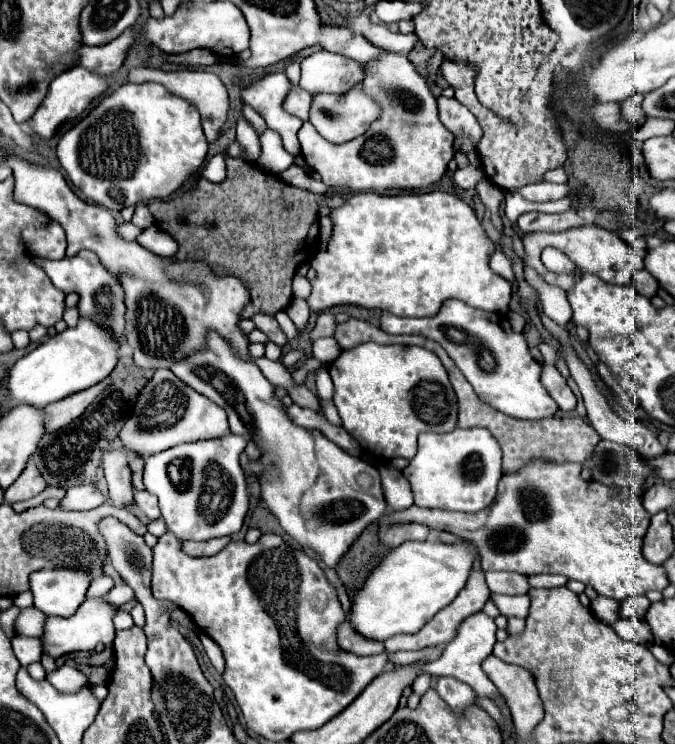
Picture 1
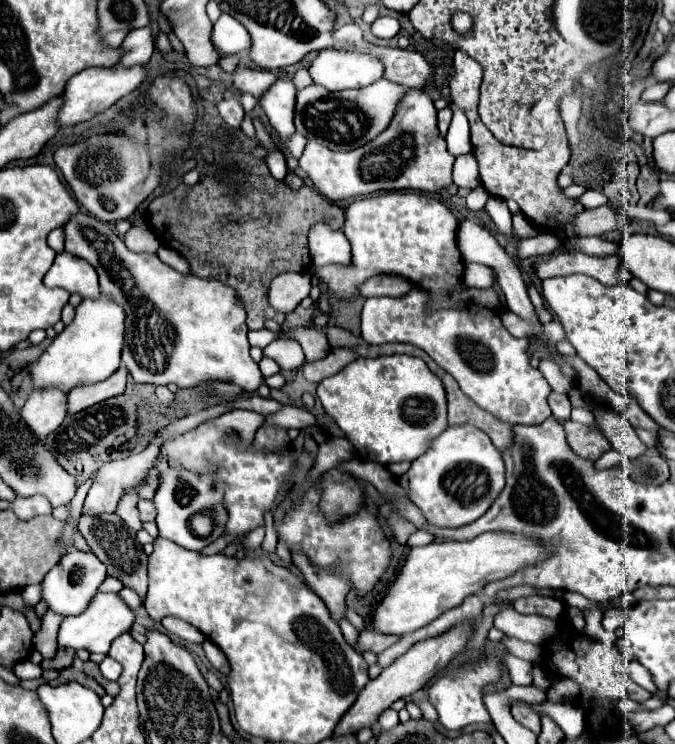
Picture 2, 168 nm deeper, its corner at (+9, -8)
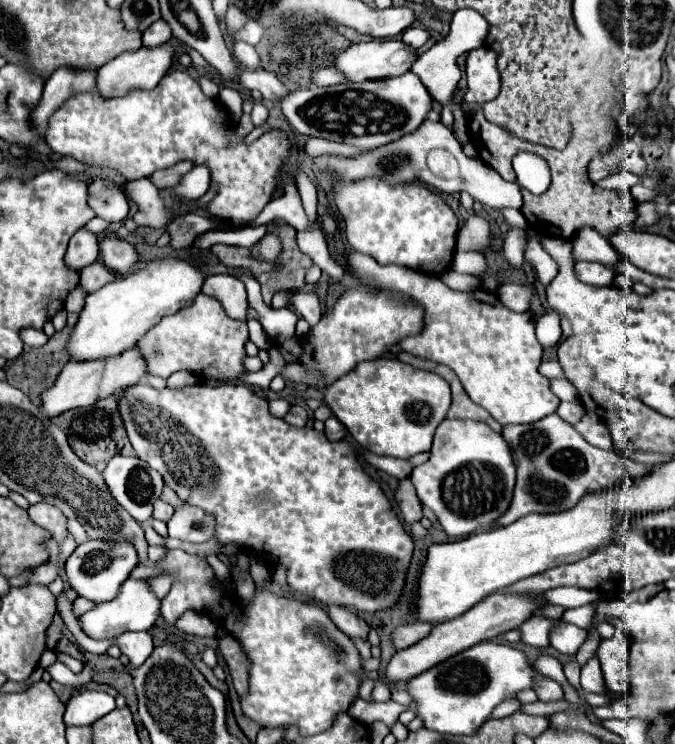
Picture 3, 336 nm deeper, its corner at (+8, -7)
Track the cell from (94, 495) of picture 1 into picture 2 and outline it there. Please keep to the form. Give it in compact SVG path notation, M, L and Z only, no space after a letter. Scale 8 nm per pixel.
M151 446L139 454L131 454L123 460L111 460L97 472L97 480L89 488L83 512L101 514L115 512L119 500L127 490L137 488L147 480L147 472L155 466L157 446Z

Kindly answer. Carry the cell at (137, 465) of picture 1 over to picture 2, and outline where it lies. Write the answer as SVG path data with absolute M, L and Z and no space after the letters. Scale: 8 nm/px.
M153 467L147 475L147 480L139 486L137 493L141 499L152 500L159 486L160 472L156 467Z

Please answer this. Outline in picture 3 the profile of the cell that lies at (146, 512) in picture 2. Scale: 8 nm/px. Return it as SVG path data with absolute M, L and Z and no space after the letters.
M156 501L156 503L154 503L152 517L154 517L154 519L168 521L168 519L172 517L172 511L174 511L174 507L172 507L172 505L168 505L168 503L164 503L164 501Z

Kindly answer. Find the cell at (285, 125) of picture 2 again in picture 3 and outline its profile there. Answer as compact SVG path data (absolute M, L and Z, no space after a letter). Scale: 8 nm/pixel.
M260 69L260 71L242 71L240 81L248 91L258 89L262 93L262 97L268 99L268 101L282 101L290 93L286 89L286 85L278 79L276 73L270 73L270 71L264 71L264 69Z

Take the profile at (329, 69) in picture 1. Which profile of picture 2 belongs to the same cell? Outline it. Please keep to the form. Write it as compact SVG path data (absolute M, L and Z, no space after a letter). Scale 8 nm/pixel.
M329 48L319 52L319 56L311 62L309 72L315 84L329 92L339 92L347 88L363 88L383 78L383 62L367 52Z

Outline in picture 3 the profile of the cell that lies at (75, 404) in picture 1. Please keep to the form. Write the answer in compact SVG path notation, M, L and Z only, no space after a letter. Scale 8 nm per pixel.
M128 349L116 359L108 359L102 381L98 385L98 399L106 399L108 395L118 393L120 389L136 385L144 375L144 359L140 359L140 353L136 353L136 349Z

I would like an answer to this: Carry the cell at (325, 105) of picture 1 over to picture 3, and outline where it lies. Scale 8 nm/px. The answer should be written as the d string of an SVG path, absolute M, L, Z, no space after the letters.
M410 71L400 77L362 81L362 83L340 83L332 87L308 87L298 89L282 101L282 113L300 135L314 135L354 145L358 149L376 149L408 131L414 131L428 111L432 109L432 97Z

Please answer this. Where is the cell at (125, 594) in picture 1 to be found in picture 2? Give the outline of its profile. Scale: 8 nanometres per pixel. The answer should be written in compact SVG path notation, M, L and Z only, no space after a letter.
M123 588L119 594L123 596L123 600L125 600L133 610L137 610L137 608L143 606L143 598L141 598L135 590L131 590L131 588Z

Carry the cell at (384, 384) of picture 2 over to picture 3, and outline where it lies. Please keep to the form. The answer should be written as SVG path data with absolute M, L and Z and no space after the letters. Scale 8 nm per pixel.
M372 359L358 363L352 371L336 379L324 389L324 403L332 409L334 417L348 429L352 439L376 455L408 459L416 453L430 451L432 437L450 407L450 385L436 373L416 369L398 359Z

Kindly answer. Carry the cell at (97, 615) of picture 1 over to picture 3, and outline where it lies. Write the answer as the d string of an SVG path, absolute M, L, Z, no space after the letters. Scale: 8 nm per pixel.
M126 579L120 587L120 593L108 601L108 603L100 603L94 609L90 609L88 613L78 617L80 629L90 637L90 639L116 639L118 635L126 633L126 631L146 631L154 625L154 621L160 615L160 599L156 599L148 587L144 585L142 579Z

